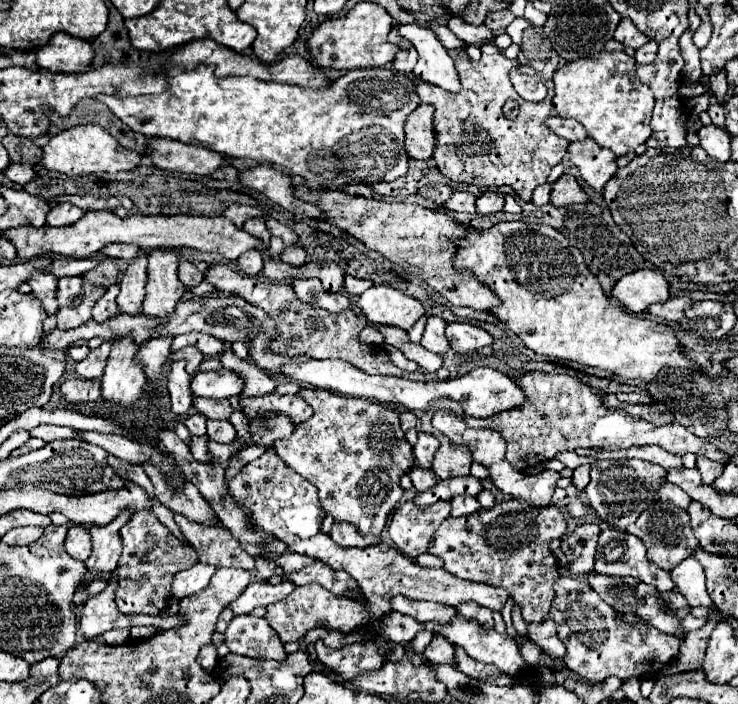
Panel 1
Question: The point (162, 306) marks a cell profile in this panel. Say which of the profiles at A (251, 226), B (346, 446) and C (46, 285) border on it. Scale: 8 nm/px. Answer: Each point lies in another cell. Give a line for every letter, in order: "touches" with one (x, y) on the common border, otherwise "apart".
A: apart
B: apart
C: apart

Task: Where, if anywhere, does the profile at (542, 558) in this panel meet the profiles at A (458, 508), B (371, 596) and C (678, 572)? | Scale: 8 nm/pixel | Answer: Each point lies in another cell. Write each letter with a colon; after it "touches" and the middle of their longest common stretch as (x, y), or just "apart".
A: touches (470, 513)
B: touches (476, 581)
C: apart

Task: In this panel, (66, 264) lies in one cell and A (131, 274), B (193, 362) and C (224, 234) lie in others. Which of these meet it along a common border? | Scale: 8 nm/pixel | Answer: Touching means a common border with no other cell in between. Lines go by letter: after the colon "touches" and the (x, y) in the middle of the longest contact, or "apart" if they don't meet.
A: apart
B: apart
C: touches (71, 257)

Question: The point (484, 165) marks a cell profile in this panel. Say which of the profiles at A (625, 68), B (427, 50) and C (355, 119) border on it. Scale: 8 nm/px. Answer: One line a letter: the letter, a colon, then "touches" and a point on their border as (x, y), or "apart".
A: touches (552, 104)
B: touches (441, 87)
C: touches (417, 90)

